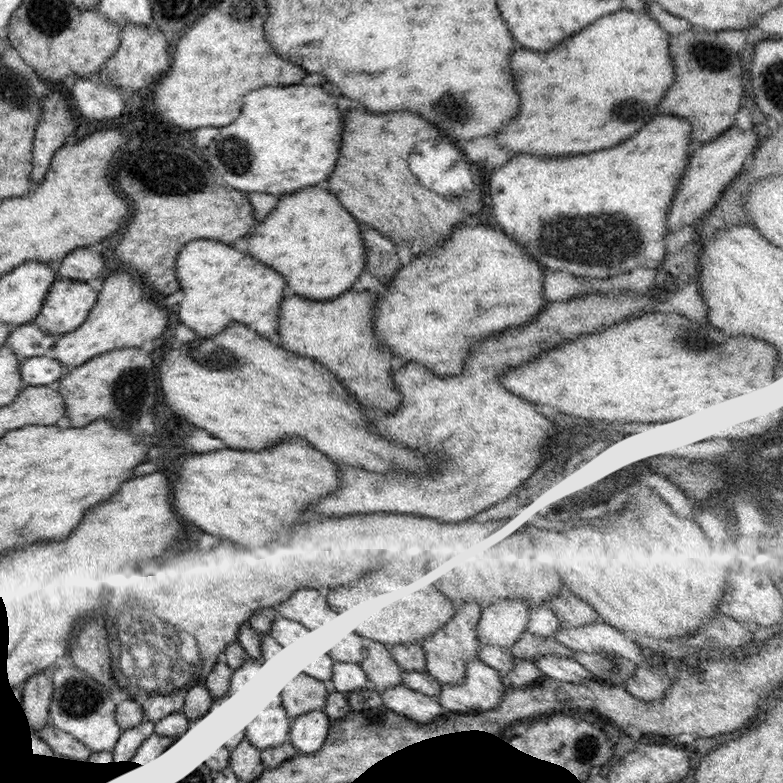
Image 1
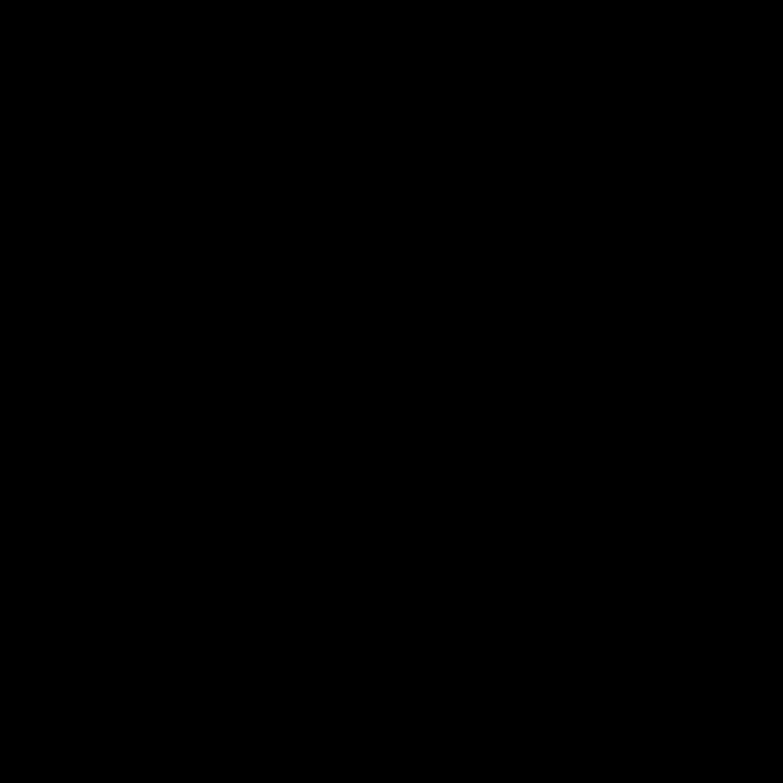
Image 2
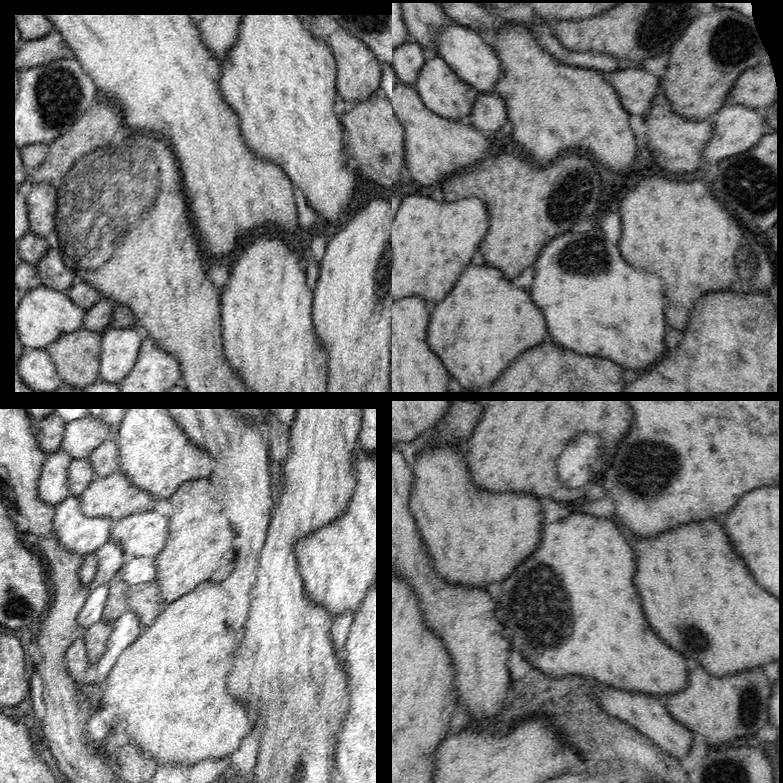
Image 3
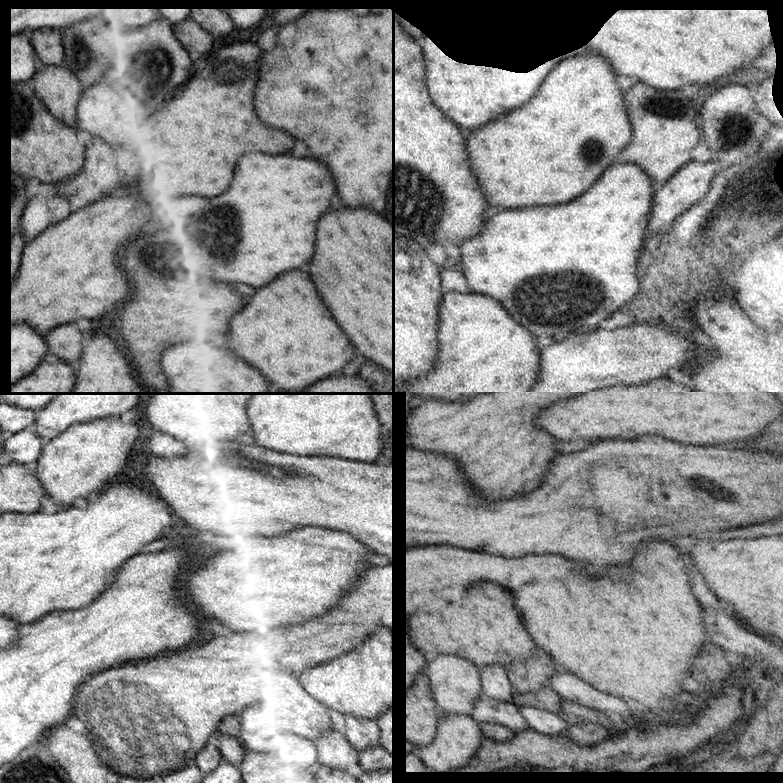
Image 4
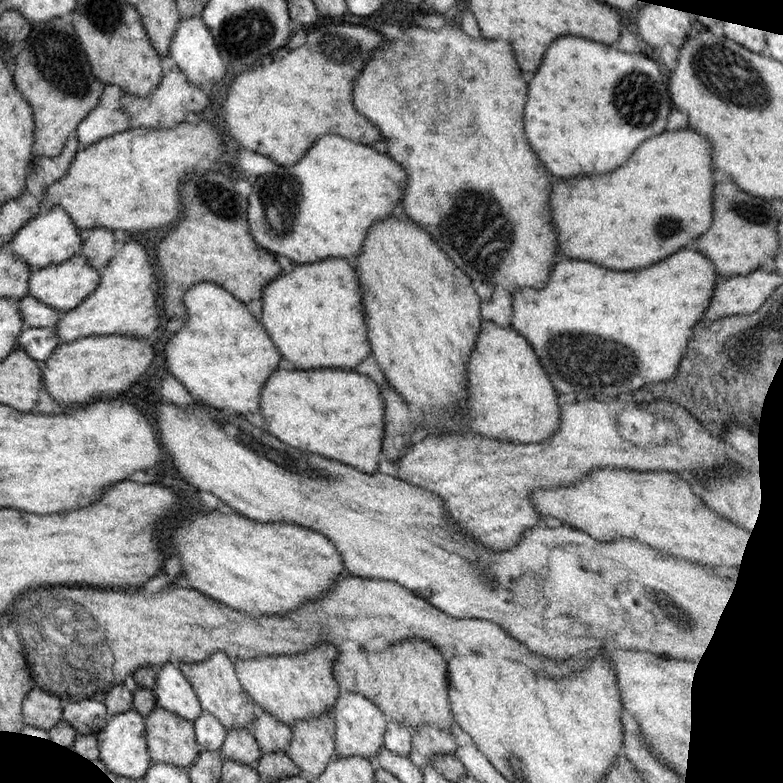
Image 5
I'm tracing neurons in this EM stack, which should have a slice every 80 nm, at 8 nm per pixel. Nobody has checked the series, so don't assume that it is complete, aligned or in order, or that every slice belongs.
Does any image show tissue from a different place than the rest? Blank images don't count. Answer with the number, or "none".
none

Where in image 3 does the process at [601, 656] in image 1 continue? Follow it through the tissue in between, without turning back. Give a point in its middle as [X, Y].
[95, 638]

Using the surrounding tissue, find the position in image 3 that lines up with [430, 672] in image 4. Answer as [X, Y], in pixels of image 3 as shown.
[147, 509]

